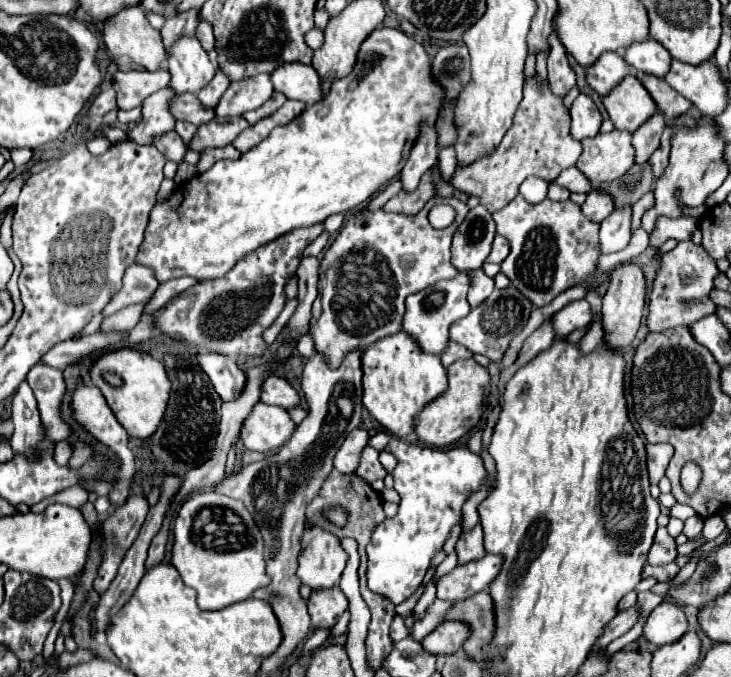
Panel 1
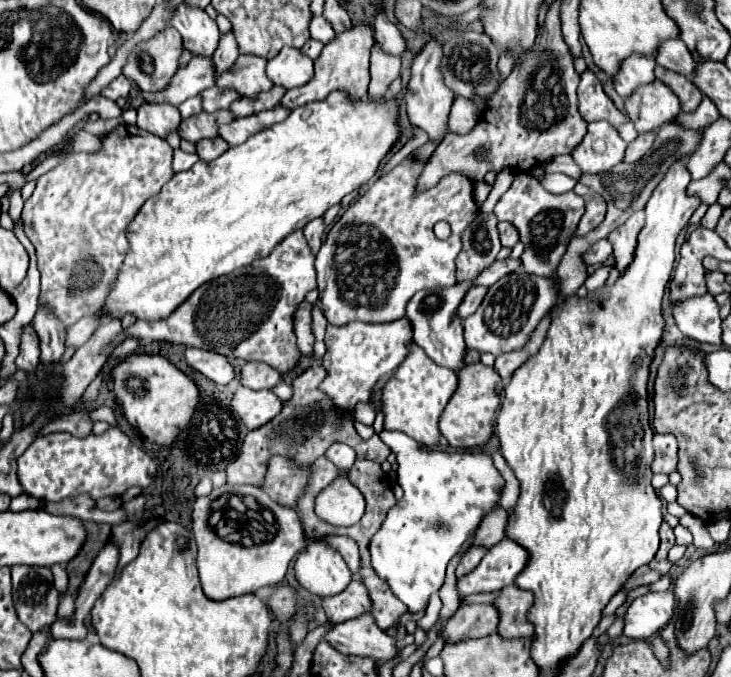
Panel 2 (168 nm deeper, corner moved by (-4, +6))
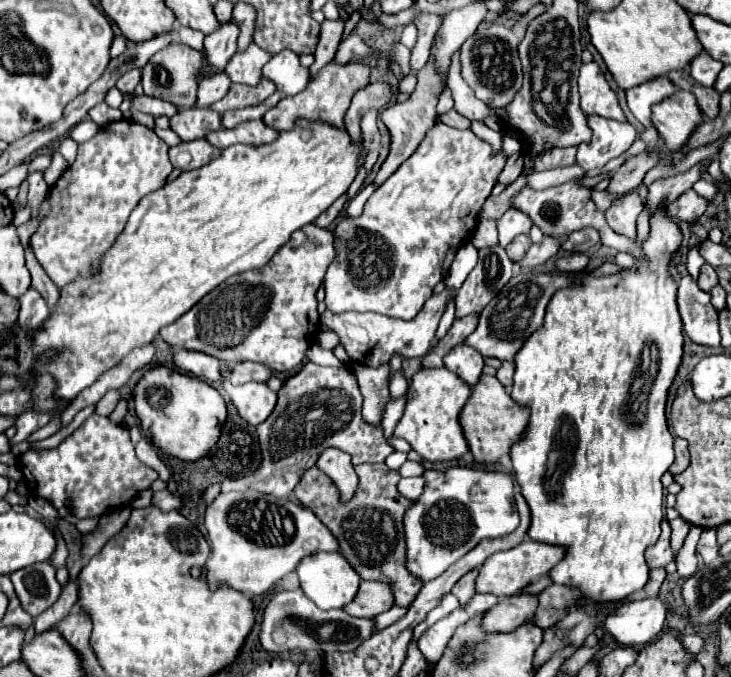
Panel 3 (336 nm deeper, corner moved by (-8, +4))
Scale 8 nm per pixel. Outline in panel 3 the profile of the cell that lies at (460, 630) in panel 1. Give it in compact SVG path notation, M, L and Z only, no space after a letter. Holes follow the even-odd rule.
M519 592L509 598L501 598L497 606L485 612L483 626L493 632L513 632L521 624L533 618L537 610L537 596L529 592Z

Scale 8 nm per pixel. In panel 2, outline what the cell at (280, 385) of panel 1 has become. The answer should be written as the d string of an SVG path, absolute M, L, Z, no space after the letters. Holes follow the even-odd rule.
M247 362L241 368L241 384L251 388L251 390L271 390L273 386L277 386L281 382L281 374L261 362Z

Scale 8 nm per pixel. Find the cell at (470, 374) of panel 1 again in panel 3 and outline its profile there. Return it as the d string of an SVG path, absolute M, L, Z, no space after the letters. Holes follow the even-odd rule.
M487 374L481 376L481 382L473 388L473 394L465 404L465 410L461 412L461 426L469 442L471 454L475 462L485 466L497 464L501 456L509 454L511 446L523 438L527 424L529 424L529 410L525 406L519 406L505 392L503 384L495 376L487 376Z

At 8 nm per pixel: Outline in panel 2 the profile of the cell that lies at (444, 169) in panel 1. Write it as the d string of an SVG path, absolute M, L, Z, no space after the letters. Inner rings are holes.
M455 96L455 102L453 102L451 114L449 114L449 132L465 134L477 124L477 120L479 118L475 112L475 104L469 98Z

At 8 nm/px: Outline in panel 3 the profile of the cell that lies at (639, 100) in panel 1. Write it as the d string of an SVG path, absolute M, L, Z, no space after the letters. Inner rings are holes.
M677 90L673 98L653 106L653 124L669 152L679 152L703 120L705 116L691 92Z

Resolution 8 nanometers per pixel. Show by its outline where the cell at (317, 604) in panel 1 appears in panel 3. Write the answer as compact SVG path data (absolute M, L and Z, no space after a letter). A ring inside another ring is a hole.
M361 582L357 598L345 606L345 612L355 618L375 618L393 606L393 592L387 582Z

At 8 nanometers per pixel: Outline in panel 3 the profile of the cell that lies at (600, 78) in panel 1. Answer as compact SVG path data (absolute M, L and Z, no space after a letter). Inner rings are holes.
M653 78L653 82L645 82L641 86L635 86L633 90L627 90L627 104L633 116L647 128L653 126L651 122L651 106L663 102L665 98L675 94L673 82L665 78Z

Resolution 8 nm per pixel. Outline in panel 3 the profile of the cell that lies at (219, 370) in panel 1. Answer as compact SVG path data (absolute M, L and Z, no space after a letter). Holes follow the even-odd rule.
M177 350L173 352L173 362L177 370L203 378L207 382L221 380L221 366L219 360L201 352L189 352L189 350Z

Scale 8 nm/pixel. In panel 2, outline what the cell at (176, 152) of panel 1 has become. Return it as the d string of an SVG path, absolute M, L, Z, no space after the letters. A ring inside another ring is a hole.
M143 104L137 110L137 126L159 138L167 138L171 132L179 132L179 110L169 104Z

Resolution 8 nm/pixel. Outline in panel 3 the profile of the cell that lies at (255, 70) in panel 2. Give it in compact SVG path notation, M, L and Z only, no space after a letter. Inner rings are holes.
M251 42L247 50L233 54L233 58L225 66L225 72L229 74L231 82L255 86L261 80L261 70L269 62L269 58L269 52L261 50L255 42Z

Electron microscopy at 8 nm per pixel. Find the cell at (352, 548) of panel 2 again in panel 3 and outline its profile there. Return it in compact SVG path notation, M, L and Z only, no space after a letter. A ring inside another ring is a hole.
M257 492L219 494L205 510L205 526L211 540L211 558L207 560L211 588L225 582L241 592L263 594L285 574L293 572L305 556L321 550L339 550L333 534L309 508Z

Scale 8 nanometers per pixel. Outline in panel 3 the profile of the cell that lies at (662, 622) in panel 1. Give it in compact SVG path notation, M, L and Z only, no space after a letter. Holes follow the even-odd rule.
M659 598L627 602L605 618L603 628L623 646L643 646L663 632L665 614L667 606Z

